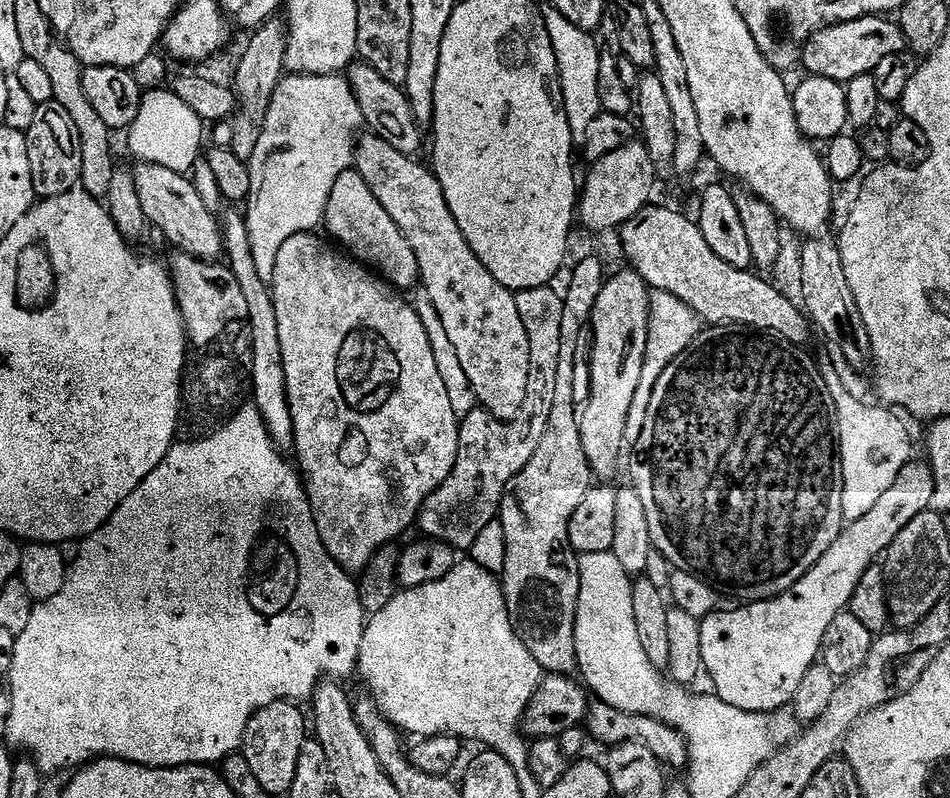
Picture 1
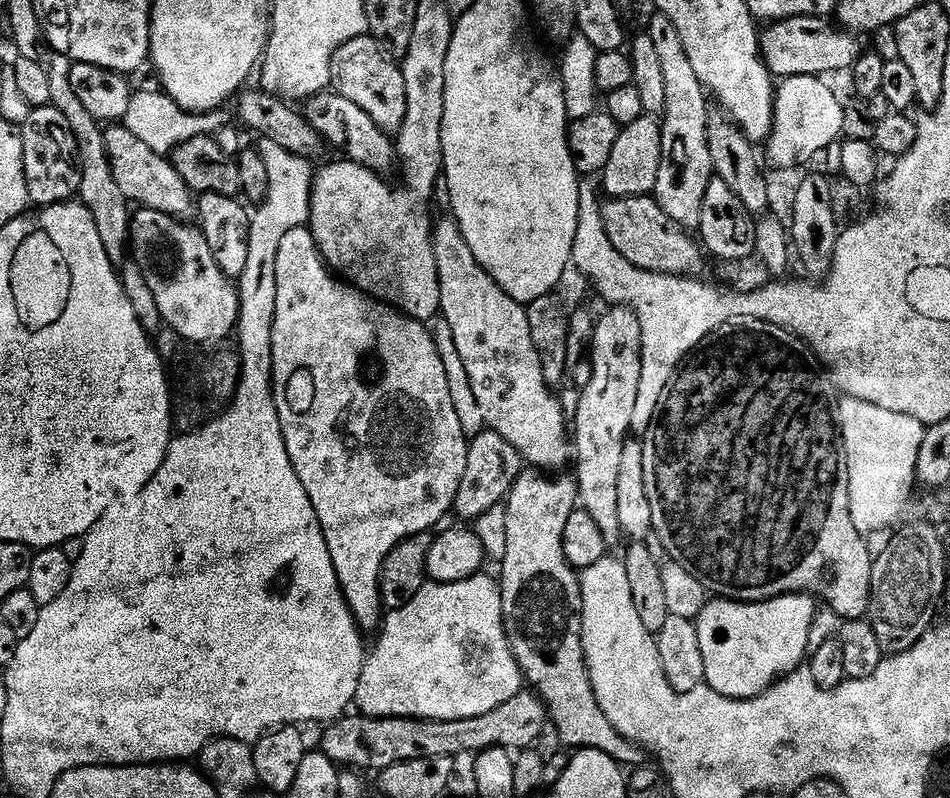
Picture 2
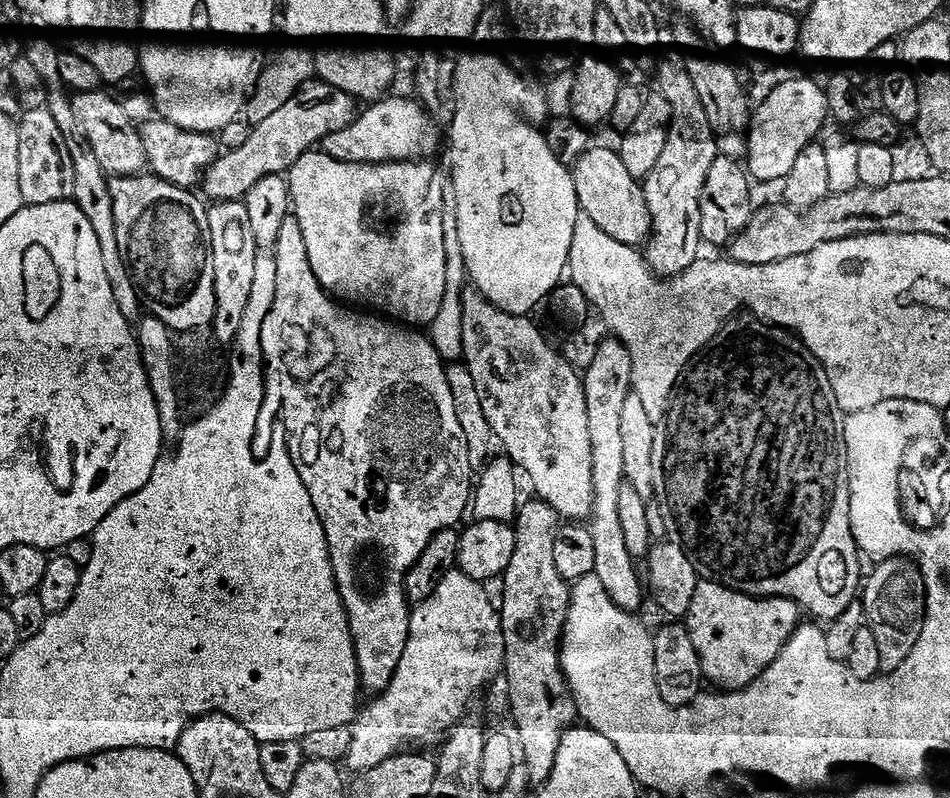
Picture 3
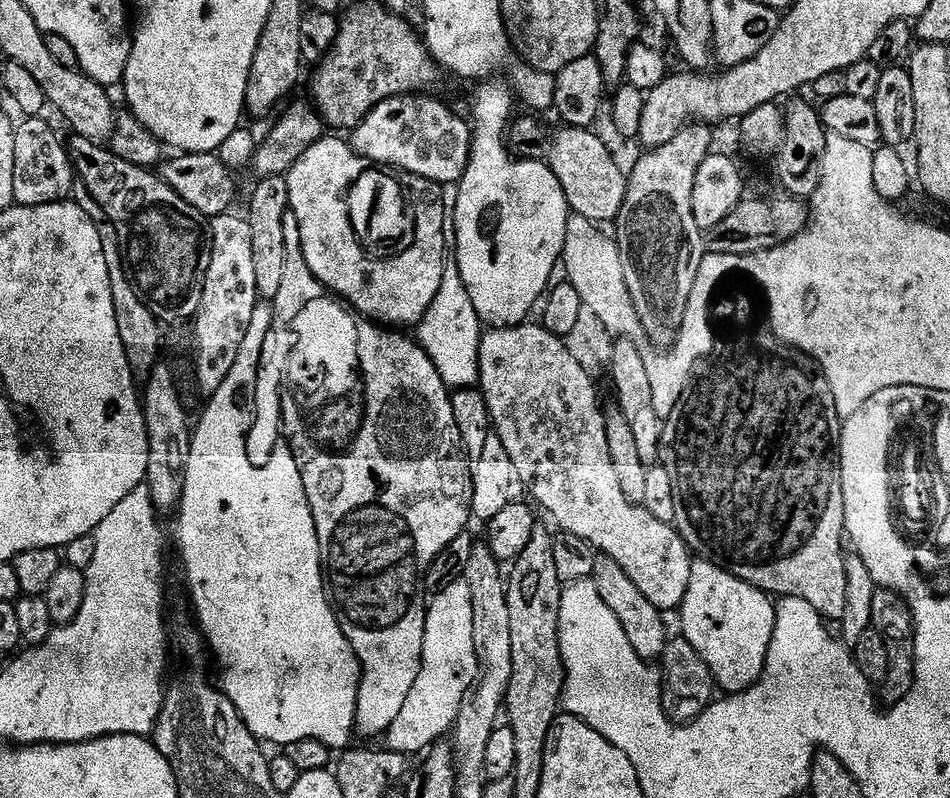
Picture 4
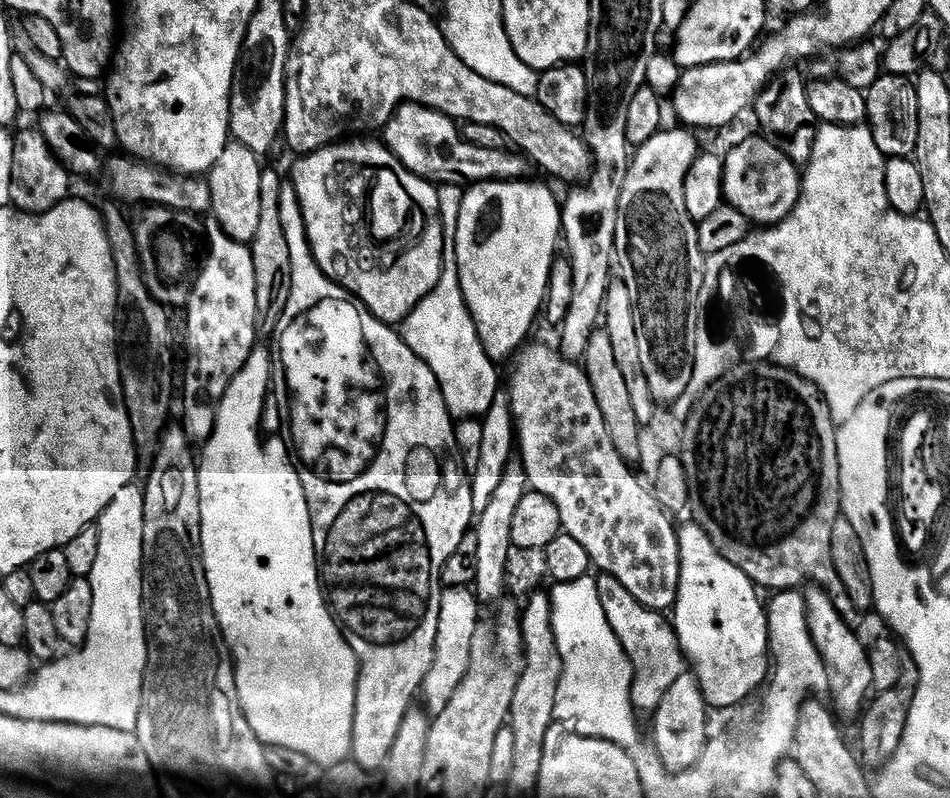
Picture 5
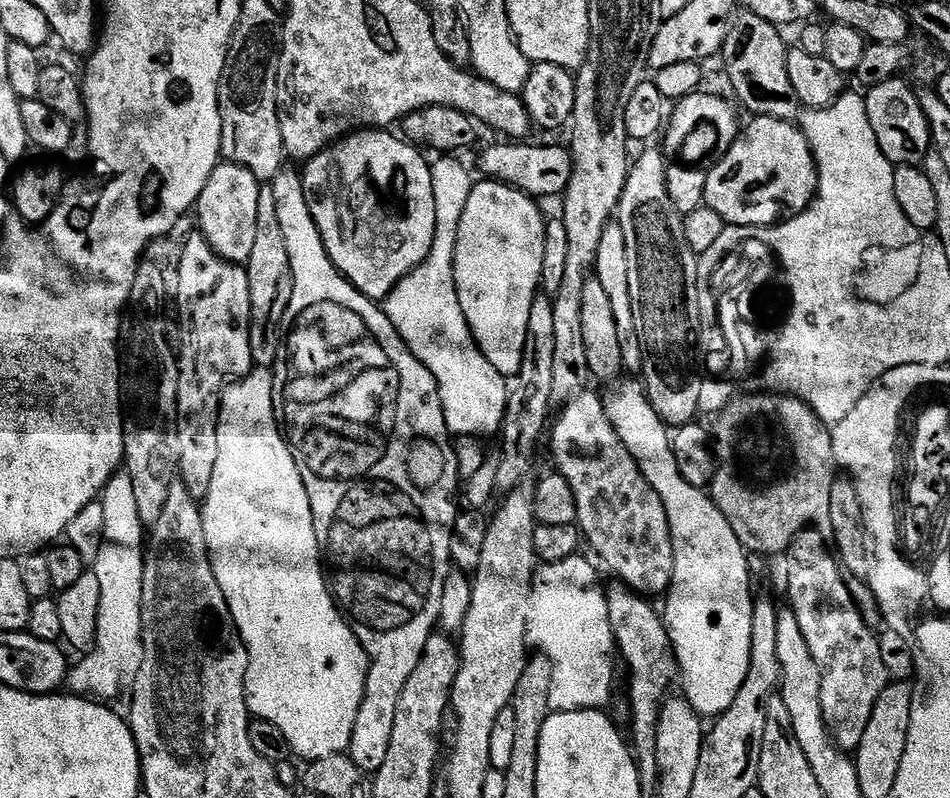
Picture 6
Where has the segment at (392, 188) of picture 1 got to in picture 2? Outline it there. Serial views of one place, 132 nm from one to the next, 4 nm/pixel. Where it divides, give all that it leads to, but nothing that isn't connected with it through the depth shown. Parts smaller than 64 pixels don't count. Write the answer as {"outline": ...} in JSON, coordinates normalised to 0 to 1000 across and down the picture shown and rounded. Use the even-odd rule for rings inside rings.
{"outline":[[[354,114],[337,115],[319,132],[318,140],[328,160],[335,163],[348,184],[351,180],[372,206],[380,206],[391,216],[401,218],[408,218],[413,209],[418,209],[419,192],[414,172],[404,165],[389,143],[367,124],[358,122]],[[479,276],[458,277],[455,312],[461,333],[465,398],[474,409],[474,419],[478,419],[482,449],[491,459],[491,474],[495,474],[495,489],[503,499],[511,533],[533,549],[545,564],[548,578],[557,576],[561,588],[588,588],[585,585],[594,570],[599,570],[600,551],[594,548],[589,506],[581,492],[584,490],[573,477],[566,439],[558,424],[555,385],[533,370],[512,343],[495,308],[491,308]]]}

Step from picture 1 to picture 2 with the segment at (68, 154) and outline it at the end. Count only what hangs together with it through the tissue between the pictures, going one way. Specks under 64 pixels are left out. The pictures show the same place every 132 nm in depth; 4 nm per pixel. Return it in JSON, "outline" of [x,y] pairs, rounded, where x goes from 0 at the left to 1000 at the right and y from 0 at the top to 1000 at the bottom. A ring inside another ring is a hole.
{"outline":[[[54,133],[35,135],[20,168],[31,252],[38,258],[73,254],[84,239],[86,218],[84,184],[78,173],[78,163],[74,163],[74,153],[69,153],[69,143]]]}

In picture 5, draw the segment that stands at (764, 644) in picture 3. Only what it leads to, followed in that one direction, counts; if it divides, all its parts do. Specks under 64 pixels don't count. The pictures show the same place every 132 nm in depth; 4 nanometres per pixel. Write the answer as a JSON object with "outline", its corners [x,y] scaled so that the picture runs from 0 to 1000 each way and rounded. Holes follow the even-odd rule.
{"outline":[[[723,655],[714,662],[716,728],[709,758],[712,798],[743,881],[751,888],[771,887],[791,865],[792,856],[809,841],[808,769],[802,752],[800,757],[800,742],[791,724],[754,688],[737,657]]]}

